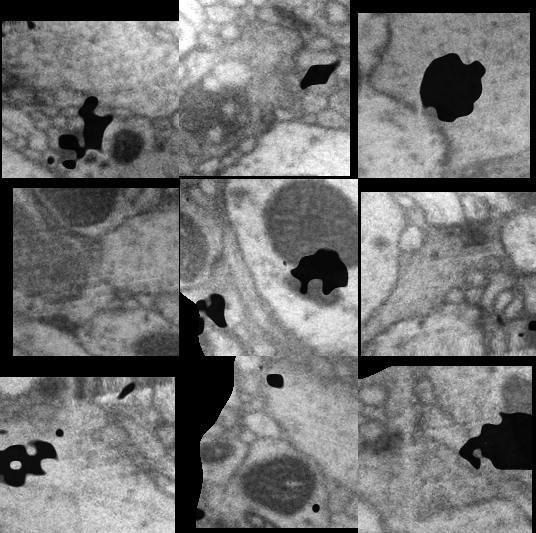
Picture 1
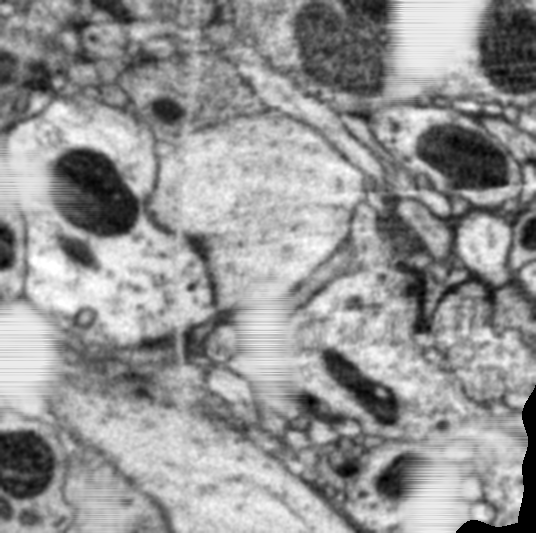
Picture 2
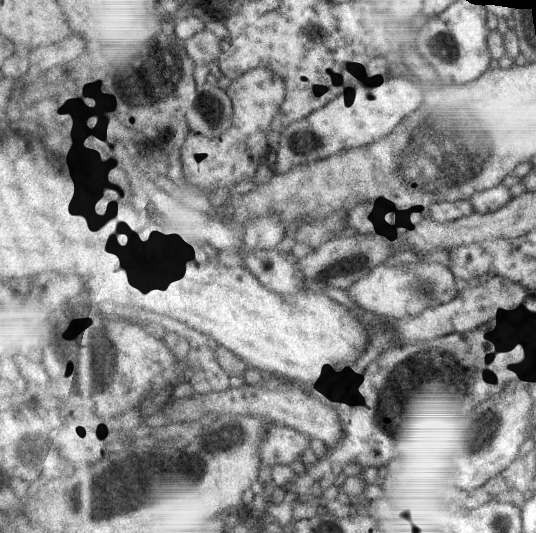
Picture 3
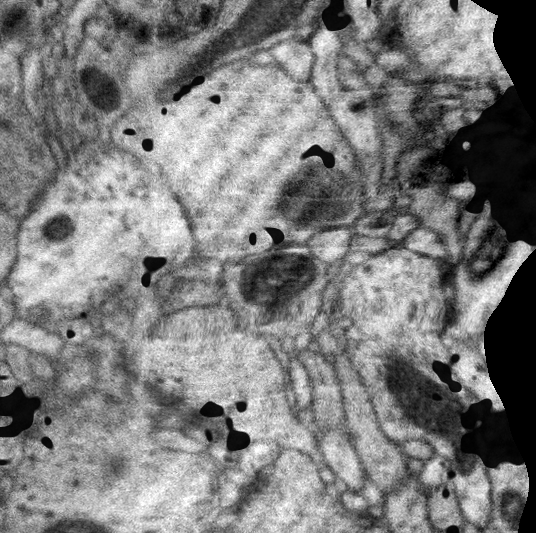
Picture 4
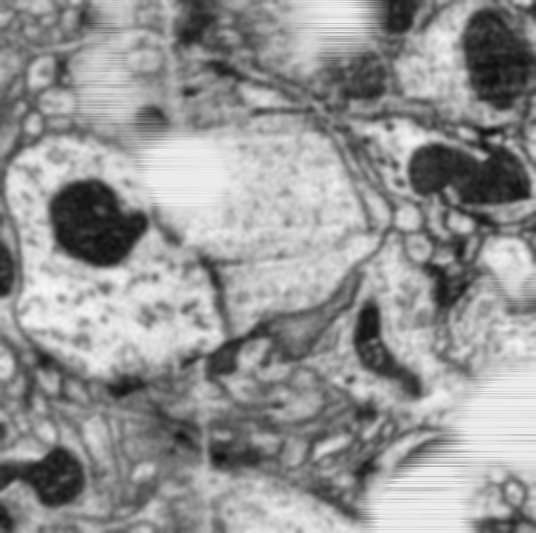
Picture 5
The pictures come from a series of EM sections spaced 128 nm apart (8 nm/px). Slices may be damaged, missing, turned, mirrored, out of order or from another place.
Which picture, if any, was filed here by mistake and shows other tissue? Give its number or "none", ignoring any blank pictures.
3

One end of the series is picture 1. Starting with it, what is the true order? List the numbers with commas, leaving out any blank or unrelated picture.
1, 2, 5, 4

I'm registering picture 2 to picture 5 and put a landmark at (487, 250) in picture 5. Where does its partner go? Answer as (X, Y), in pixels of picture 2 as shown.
(467, 247)

